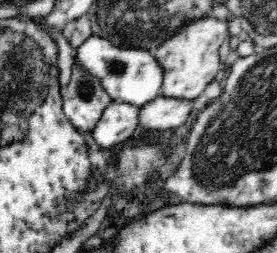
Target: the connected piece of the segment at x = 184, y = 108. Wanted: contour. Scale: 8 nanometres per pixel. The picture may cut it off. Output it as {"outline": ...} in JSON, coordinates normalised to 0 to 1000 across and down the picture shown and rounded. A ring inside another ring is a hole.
{"outline":[[[574,379],[552,403],[502,427],[502,486],[545,514],[603,514],[639,506],[675,482],[675,466],[704,447],[711,391],[653,391]]]}

